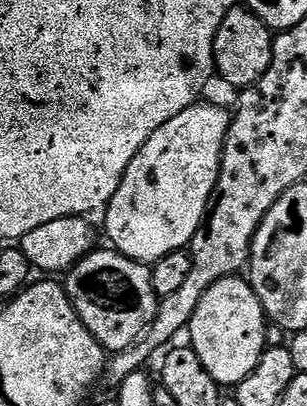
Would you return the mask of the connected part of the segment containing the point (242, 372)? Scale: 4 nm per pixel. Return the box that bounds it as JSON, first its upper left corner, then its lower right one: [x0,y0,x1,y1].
[187,275,266,386]

